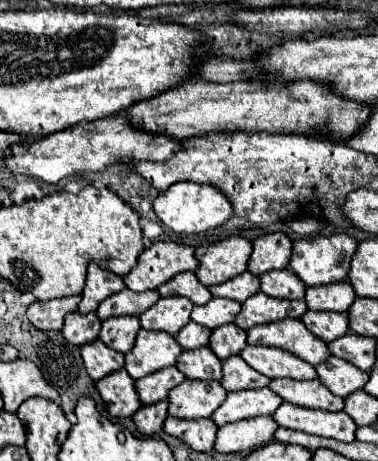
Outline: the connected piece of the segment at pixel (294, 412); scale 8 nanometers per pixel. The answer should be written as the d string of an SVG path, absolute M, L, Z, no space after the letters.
M284 402L272 418L278 422L278 426L288 430L298 430L322 438L334 438L340 442L354 442L356 424L350 420L344 412L318 412L318 410L306 410L298 408L294 404Z

